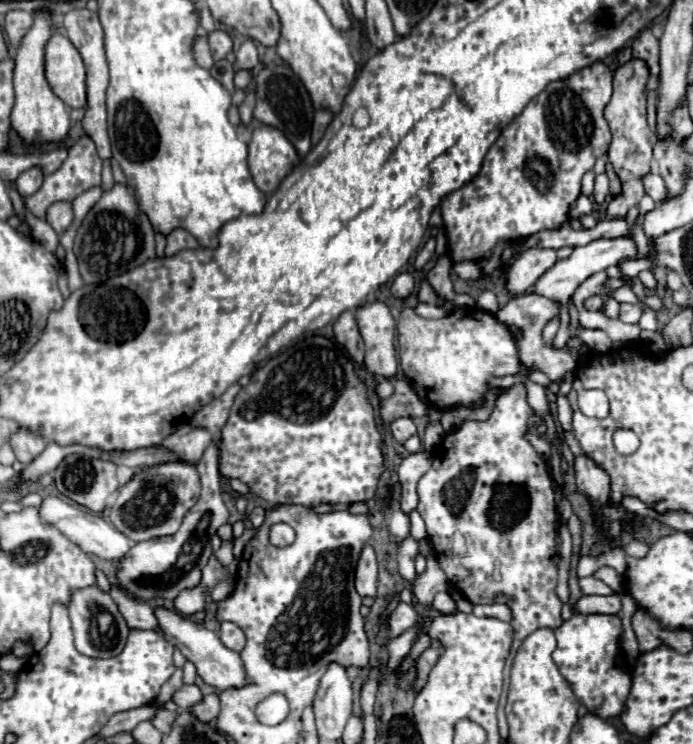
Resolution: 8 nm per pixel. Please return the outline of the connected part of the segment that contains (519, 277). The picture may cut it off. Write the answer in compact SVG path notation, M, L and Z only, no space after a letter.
M532 247L524 251L506 271L506 287L512 295L522 295L524 291L532 291L534 283L540 279L542 273L546 273L556 263L556 251L554 249L538 249Z

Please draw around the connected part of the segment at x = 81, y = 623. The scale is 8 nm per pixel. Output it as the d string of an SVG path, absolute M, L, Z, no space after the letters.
M98 585L76 589L70 595L68 611L70 611L76 649L80 653L84 653L88 657L96 657L96 659L108 659L108 657L116 657L124 649L130 629L124 623L124 617L120 615L110 593L102 591Z

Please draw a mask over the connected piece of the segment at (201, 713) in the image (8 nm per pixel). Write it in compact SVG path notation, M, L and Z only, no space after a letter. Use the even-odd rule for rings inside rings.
M210 693L204 697L202 703L194 705L190 709L190 713L202 721L202 723L212 723L216 717L218 717L218 711L220 711L220 703L218 703L218 695L216 693Z

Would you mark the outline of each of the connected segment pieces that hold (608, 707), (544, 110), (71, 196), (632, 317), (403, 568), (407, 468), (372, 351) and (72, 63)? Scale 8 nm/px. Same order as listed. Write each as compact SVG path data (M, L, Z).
M574 613L556 629L558 649L552 653L552 659L560 675L574 691L578 703L586 705L590 713L596 713L606 721L618 717L626 709L626 699L630 693L630 675L620 663L620 637L622 619L618 615Z
M596 61L572 73L566 79L552 81L538 97L534 97L524 111L500 133L496 143L484 157L480 173L464 187L448 193L440 201L444 229L448 235L448 251L454 263L464 259L478 261L492 255L492 247L500 241L516 241L530 237L542 229L560 227L568 219L570 205L580 195L580 181L586 171L592 171L598 157L606 155L610 145L610 127L604 119L604 107L612 95L612 73Z
M82 135L80 141L70 147L68 157L66 157L66 161L60 165L60 169L58 169L56 173L52 173L52 175L44 177L42 187L40 187L34 195L30 195L30 197L26 199L26 207L30 209L30 213L32 213L34 217L40 217L40 219L42 219L42 217L46 215L46 209L48 209L52 203L56 203L56 201L74 201L80 193L88 191L90 187L100 185L100 173L102 173L102 159L100 159L98 153L96 153L96 145L92 143L92 139L88 139L86 135Z
M620 303L620 321L624 323L638 323L642 315L642 309L636 307L636 305L630 305L630 303Z
M412 537L404 539L398 547L398 569L408 583L416 581L416 569L414 569L416 555L418 555L418 543Z
M418 451L408 455L402 465L398 467L398 477L400 477L400 485L402 485L402 497L400 497L400 505L402 509L416 509L418 503L418 495L416 495L416 485L420 481L420 477L428 471L428 467L432 465L430 455L426 451Z
M382 301L364 303L356 309L356 321L360 327L360 335L366 343L366 369L386 379L394 377L398 367L394 349L396 323L388 305Z
M52 33L44 47L44 71L52 91L72 109L86 107L86 69L80 53L62 33Z

